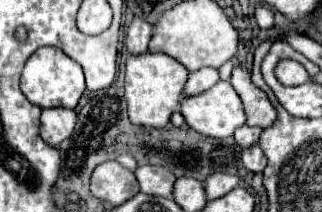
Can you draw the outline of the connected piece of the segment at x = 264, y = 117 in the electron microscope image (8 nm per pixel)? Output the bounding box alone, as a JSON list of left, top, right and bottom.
[230,67,276,129]

